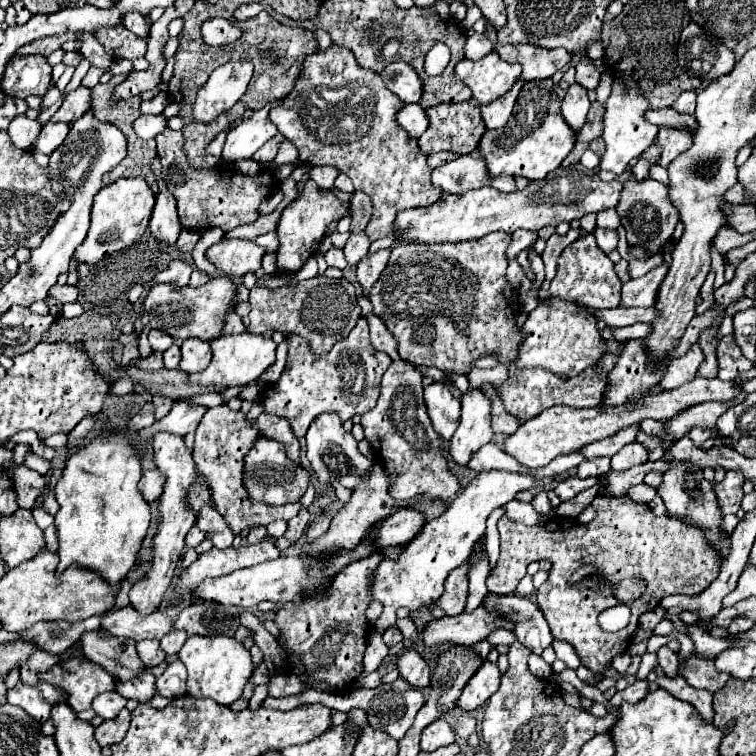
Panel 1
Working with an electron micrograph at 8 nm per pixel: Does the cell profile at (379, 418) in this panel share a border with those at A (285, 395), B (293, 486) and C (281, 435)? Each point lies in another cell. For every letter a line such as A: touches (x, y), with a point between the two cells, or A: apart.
A: touches (387, 367)
B: apart
C: apart

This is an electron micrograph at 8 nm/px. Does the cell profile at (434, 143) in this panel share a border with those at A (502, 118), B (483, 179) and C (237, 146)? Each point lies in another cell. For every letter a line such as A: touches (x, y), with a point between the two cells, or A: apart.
A: touches (482, 118)
B: touches (467, 153)
C: apart

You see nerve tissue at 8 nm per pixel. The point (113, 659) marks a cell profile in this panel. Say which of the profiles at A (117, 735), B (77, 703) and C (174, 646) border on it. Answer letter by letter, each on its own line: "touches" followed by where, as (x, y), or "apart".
A: apart
B: touches (99, 665)
C: apart

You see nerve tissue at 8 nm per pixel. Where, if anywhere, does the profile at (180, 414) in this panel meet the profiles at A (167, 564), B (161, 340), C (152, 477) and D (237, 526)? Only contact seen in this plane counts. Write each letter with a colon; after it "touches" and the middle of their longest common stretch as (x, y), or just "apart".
A: touches (167, 432)
B: apart
C: apart
D: touches (200, 420)

